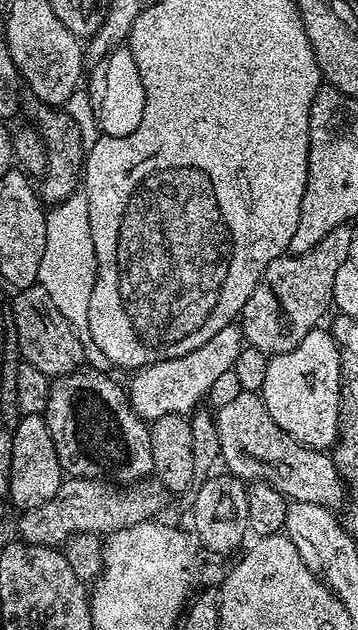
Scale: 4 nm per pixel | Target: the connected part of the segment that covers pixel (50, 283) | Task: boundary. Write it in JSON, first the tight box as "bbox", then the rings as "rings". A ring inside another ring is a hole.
{"bbox":[37,189,112,372],"rings":[[[79,189],[62,203],[53,204],[46,212],[44,258],[40,261],[37,286],[52,297],[56,309],[64,313],[64,321],[68,321],[76,337],[80,337],[83,360],[97,371],[109,372],[112,364],[104,353],[100,353],[88,329],[88,301],[92,301],[97,276],[96,249],[92,241],[92,225],[88,221],[88,197],[85,190]]]}

